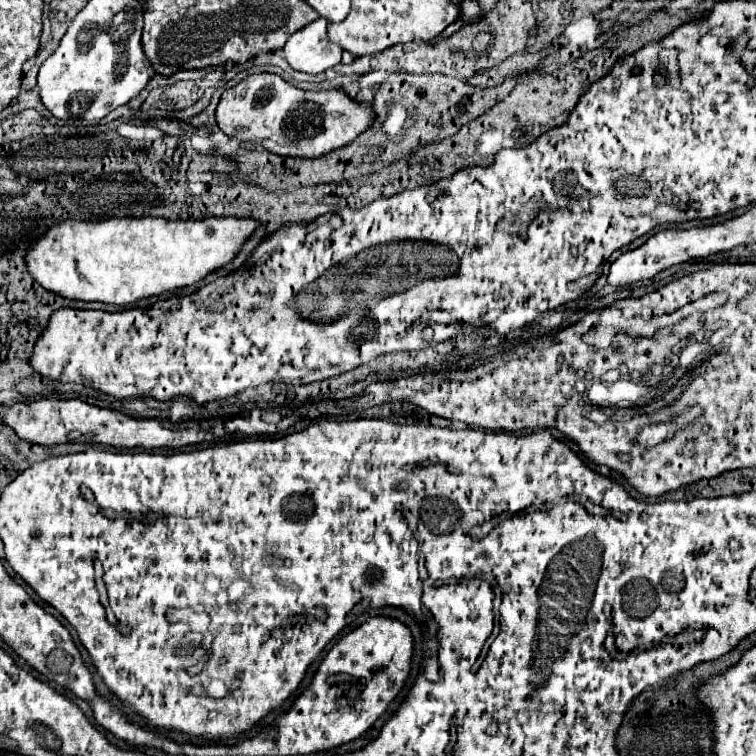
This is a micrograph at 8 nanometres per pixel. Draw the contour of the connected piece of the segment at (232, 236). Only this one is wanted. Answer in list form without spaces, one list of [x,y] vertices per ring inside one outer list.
[[[67,218],[57,226],[39,234],[27,248],[25,264],[31,278],[45,290],[71,300],[105,302],[127,306],[143,298],[159,296],[187,288],[203,280],[207,274],[227,266],[243,248],[245,240],[257,230],[253,218],[203,218],[203,220],[165,220],[165,218],[109,218],[109,220],[73,220]]]

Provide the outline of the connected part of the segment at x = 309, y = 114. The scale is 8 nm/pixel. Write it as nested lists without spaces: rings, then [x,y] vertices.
[[[251,74],[221,94],[217,126],[237,142],[251,142],[279,156],[319,158],[353,142],[375,114],[369,104],[351,100],[343,90],[307,92],[287,84],[277,74]]]

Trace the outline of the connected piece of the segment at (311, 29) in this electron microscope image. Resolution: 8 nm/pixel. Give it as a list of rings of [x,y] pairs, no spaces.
[[[319,18],[289,38],[283,54],[293,70],[321,74],[341,62],[343,48],[327,38],[327,24],[325,18]]]

